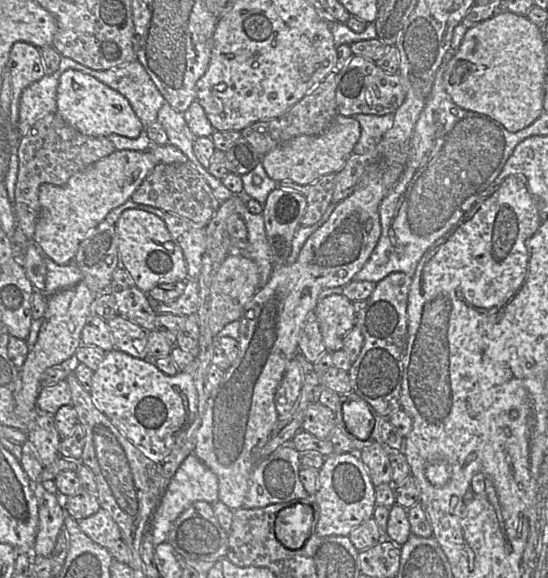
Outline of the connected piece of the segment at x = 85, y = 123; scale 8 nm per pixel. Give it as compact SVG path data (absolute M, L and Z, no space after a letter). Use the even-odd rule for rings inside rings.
M68 69L59 77L57 113L66 123L89 136L107 137L117 134L127 138L137 138L144 131L143 124L122 94L78 70Z

